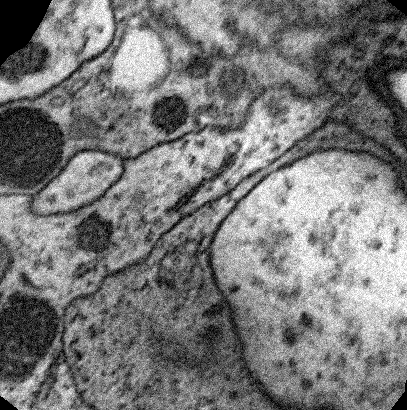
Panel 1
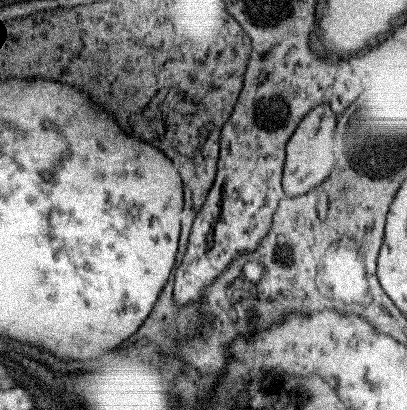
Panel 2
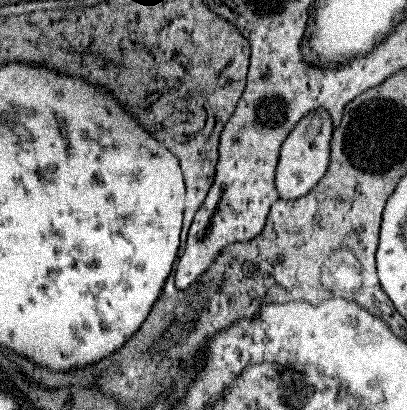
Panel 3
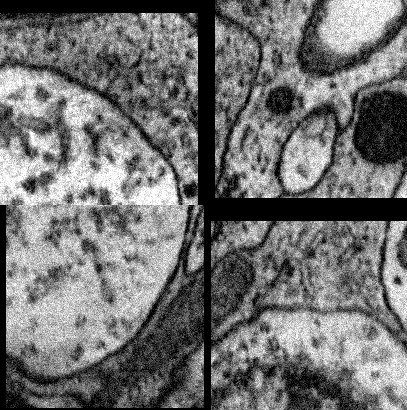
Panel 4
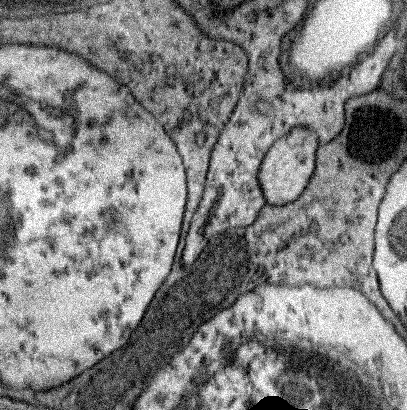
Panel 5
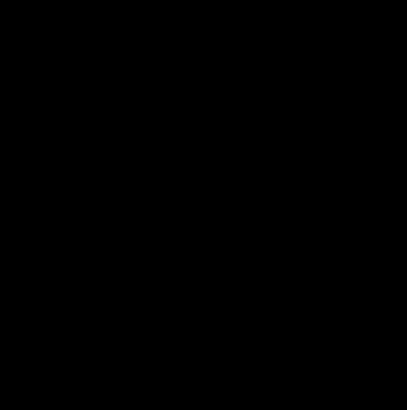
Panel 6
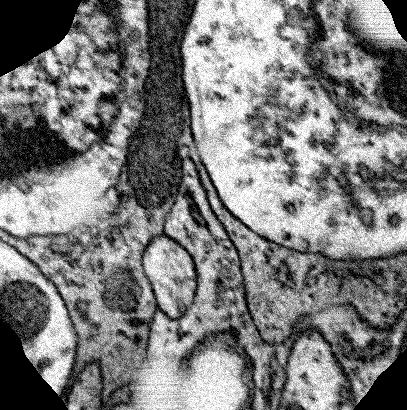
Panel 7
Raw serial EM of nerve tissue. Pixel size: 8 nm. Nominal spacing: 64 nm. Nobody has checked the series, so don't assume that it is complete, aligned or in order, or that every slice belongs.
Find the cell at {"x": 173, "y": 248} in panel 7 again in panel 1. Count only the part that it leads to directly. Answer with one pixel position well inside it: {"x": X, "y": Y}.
{"x": 84, "y": 179}

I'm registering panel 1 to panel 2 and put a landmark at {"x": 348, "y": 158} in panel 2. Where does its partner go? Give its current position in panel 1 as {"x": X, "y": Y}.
{"x": 60, "y": 154}

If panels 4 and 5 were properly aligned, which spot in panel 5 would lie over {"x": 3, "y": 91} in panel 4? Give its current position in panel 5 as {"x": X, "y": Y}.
{"x": 9, "y": 78}

